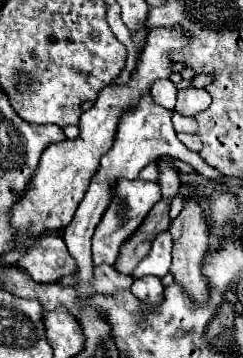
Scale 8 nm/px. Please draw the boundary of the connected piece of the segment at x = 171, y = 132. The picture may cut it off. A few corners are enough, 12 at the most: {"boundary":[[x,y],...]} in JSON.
{"boundary":[[150,94],[120,120],[114,146],[64,228],[74,286],[94,296],[92,234],[120,178],[164,156],[210,180],[224,176],[176,136]]}

